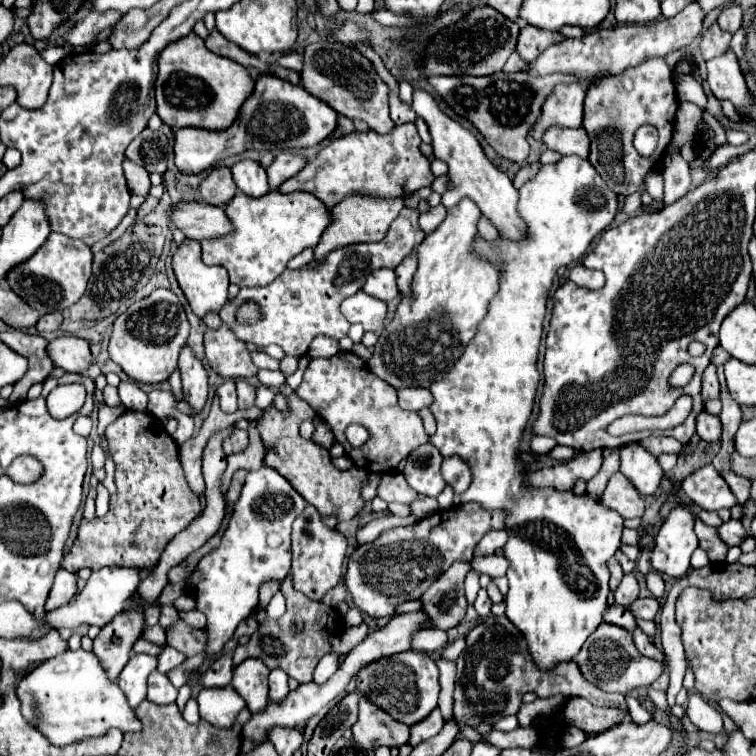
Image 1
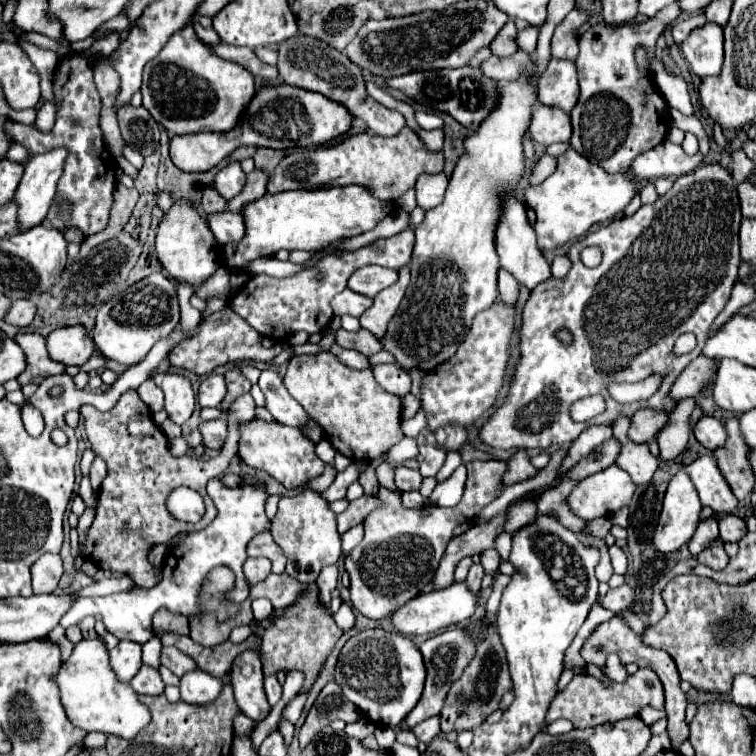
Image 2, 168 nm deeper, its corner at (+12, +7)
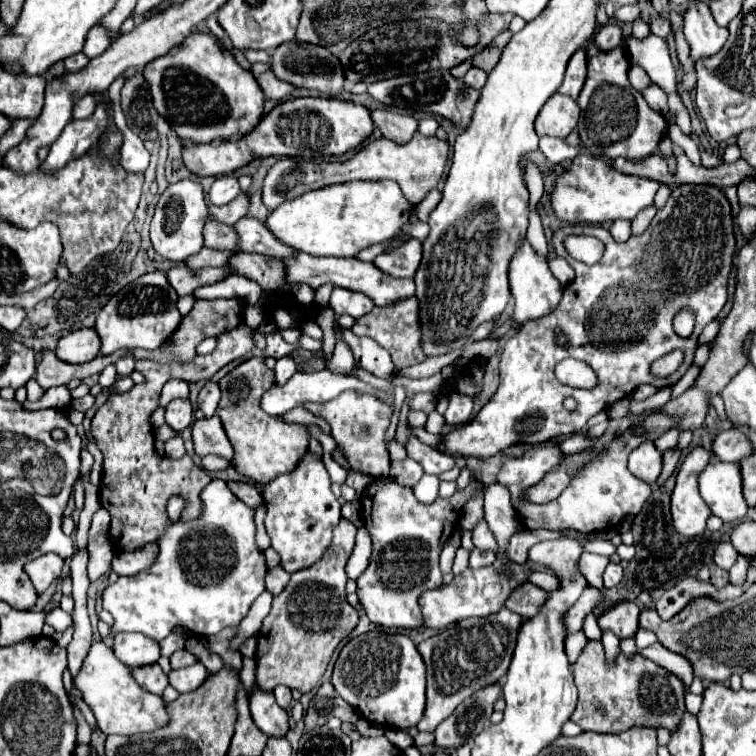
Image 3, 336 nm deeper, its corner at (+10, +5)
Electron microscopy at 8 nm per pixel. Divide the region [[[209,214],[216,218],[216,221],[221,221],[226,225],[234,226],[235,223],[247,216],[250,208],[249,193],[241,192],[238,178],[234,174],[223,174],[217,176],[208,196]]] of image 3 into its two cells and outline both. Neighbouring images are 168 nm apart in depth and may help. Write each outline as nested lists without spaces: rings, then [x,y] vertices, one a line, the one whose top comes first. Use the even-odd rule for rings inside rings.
[[[223,174],[217,176],[209,191],[208,205],[222,206],[227,205],[235,199],[241,192],[238,178],[234,174]]]
[[[240,192],[230,203],[222,206],[209,205],[209,214],[226,225],[234,226],[235,223],[247,216],[250,208],[250,197],[247,192]]]

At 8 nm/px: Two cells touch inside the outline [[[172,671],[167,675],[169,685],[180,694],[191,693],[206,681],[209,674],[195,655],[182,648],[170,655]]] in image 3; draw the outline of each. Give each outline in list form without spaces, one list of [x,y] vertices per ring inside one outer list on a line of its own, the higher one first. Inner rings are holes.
[[[182,648],[179,651],[172,653],[169,658],[169,663],[172,670],[178,670],[184,667],[194,665],[195,663],[199,663],[197,657],[192,653],[189,653],[185,648]]]
[[[199,662],[178,670],[172,670],[167,677],[169,685],[175,691],[185,694],[194,692],[200,685],[203,685],[209,674],[207,673],[206,667],[203,667]]]

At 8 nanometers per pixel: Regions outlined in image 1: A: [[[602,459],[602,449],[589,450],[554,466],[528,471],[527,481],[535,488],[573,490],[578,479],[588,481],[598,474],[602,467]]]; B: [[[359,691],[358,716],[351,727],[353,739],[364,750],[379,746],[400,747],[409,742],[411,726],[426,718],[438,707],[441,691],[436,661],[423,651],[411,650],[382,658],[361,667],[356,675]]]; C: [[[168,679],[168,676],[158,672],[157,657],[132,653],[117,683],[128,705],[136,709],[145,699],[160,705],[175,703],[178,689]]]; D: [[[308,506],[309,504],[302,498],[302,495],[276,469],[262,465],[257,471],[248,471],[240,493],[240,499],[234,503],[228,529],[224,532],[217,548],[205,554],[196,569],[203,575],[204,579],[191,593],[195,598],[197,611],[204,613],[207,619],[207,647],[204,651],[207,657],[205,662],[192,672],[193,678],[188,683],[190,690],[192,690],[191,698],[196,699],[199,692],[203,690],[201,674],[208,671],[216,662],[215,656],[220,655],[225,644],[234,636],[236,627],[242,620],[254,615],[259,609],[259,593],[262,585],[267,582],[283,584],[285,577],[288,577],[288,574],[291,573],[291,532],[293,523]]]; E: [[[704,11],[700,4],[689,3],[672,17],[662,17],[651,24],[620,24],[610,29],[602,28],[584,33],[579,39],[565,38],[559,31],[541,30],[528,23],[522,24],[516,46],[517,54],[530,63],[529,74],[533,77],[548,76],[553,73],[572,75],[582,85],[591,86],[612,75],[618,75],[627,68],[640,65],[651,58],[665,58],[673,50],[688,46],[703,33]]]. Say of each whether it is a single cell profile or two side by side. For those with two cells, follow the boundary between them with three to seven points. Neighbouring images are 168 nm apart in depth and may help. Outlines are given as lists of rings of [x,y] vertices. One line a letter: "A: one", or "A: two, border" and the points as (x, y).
A: one
B: two, border (360, 694), (367, 697), (398, 721), (410, 727)
C: two, border (156, 669), (149, 674), (146, 681), (147, 698)
D: one
E: two, border (565, 38), (558, 43), (550, 45), (530, 63)

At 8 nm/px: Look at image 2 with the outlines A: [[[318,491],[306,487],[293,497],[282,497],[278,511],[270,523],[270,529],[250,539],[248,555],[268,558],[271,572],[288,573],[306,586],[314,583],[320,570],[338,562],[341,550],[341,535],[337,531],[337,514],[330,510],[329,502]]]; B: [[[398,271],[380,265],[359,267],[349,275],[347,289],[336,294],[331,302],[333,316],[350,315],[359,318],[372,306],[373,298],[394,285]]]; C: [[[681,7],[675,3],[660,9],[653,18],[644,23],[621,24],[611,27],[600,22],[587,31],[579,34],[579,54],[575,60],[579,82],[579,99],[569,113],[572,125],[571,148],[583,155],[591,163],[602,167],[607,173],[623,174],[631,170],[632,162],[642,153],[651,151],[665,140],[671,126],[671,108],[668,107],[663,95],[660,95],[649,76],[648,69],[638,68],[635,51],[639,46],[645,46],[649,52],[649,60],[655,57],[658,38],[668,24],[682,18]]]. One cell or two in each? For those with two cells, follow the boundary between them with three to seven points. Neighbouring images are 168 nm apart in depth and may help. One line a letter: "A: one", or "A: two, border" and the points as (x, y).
A: two, border (269, 530), (272, 540), (285, 556), (285, 571)
B: two, border (347, 288), (360, 292), (372, 298)
C: one

